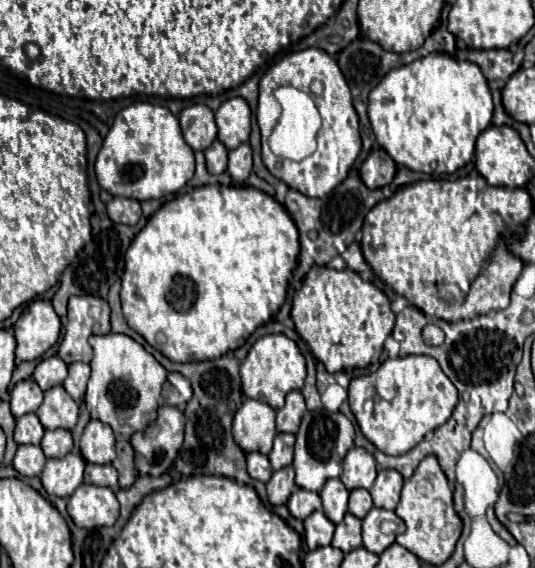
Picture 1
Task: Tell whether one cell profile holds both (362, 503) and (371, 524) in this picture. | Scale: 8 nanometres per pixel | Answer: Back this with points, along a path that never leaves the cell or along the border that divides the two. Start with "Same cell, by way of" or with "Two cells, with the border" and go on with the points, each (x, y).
Two cells, with the border (362, 520), (370, 512), (370, 509), (372, 509), (372, 507), (374, 506)

